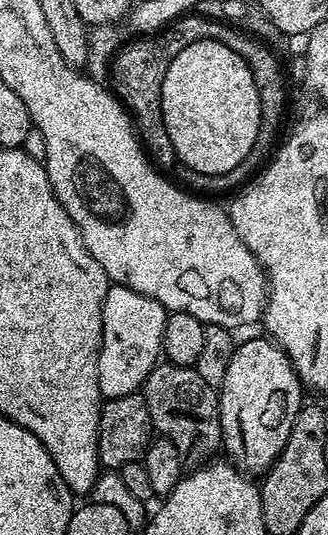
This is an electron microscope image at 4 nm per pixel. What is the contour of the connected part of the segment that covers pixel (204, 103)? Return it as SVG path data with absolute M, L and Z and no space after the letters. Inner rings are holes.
M202 39L178 51L178 55L174 55L174 63L166 67L166 75L162 79L161 101L167 134L174 145L176 160L183 168L202 171L206 175L222 175L238 167L254 146L260 121L258 86L242 55L230 51L226 43Z

